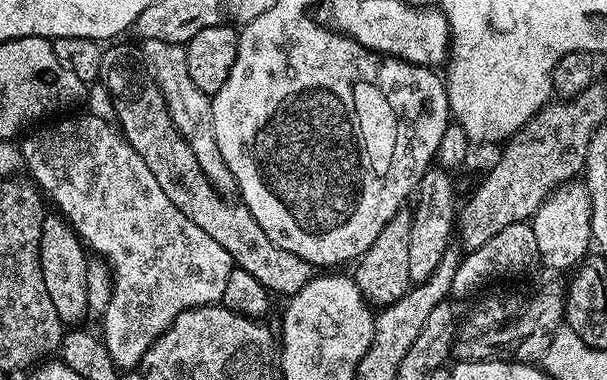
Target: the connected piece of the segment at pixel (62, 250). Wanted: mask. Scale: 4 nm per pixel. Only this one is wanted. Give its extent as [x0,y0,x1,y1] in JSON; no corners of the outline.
[39,213,89,325]

